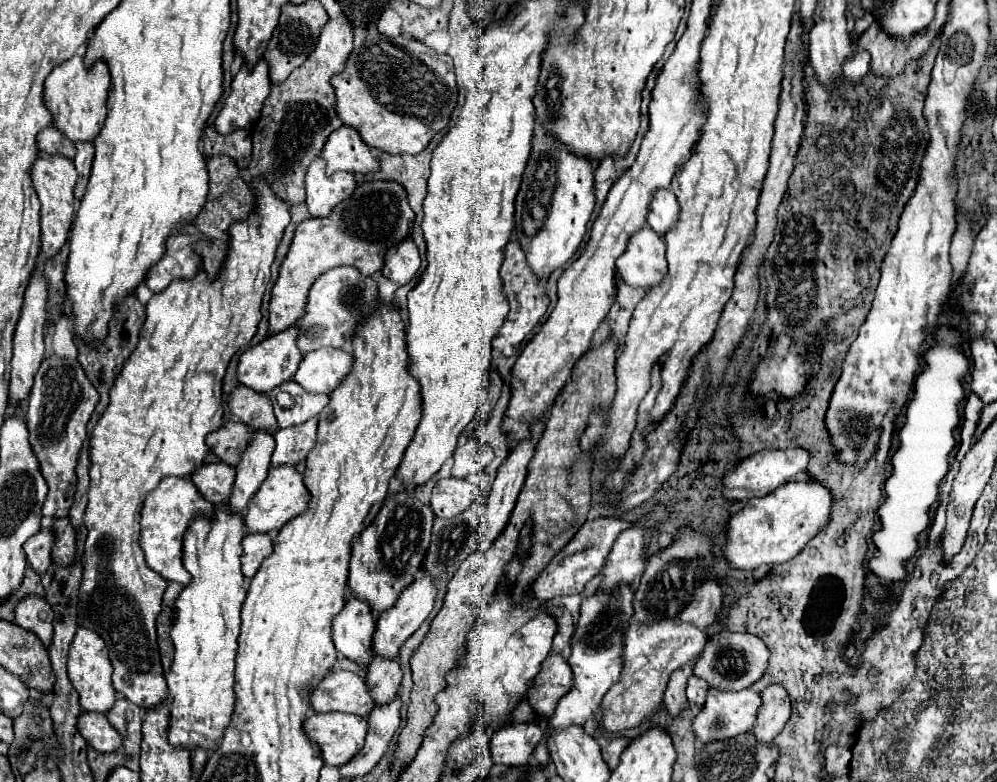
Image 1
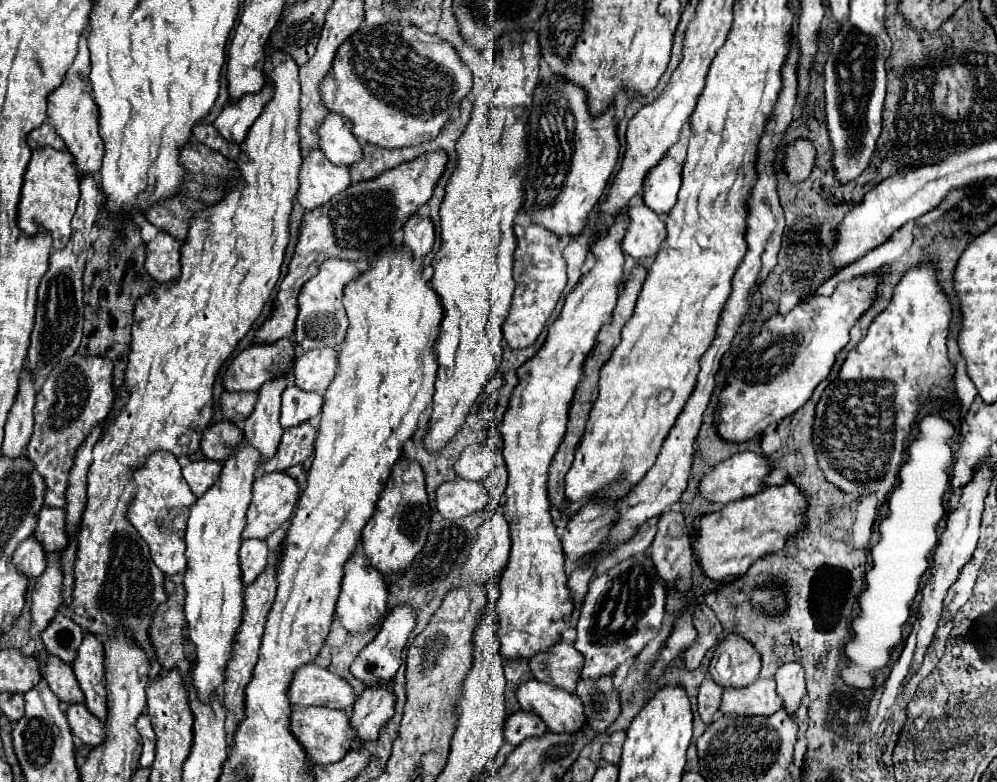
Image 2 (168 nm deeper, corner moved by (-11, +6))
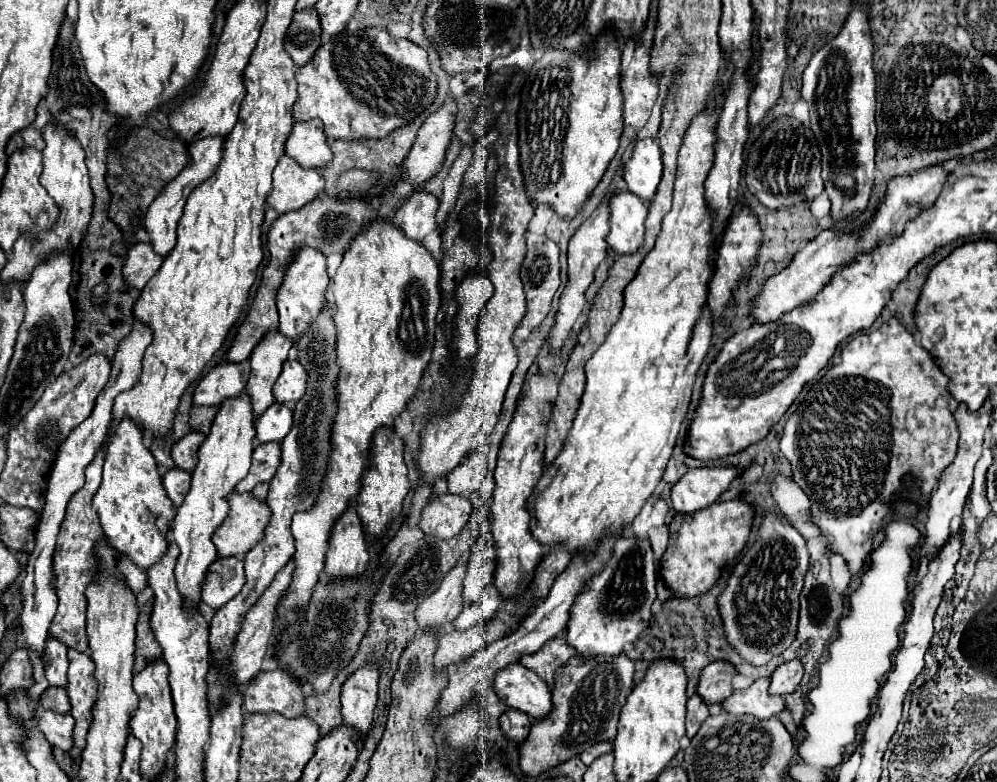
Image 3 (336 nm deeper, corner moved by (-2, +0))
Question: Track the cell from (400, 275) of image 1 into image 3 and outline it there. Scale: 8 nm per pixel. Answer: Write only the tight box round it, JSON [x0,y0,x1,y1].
[391,191,439,241]

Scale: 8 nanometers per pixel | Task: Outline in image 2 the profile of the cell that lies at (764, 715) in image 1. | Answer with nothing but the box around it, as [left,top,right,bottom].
[776,661,806,715]

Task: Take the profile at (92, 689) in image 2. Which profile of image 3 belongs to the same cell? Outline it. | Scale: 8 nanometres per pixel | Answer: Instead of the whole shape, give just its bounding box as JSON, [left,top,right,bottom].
[67,649,95,747]

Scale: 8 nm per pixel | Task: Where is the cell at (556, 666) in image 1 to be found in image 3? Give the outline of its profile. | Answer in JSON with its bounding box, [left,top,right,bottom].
[521,637,577,687]

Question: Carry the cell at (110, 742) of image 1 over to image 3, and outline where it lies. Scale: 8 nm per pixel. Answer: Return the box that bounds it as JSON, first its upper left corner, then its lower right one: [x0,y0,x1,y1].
[37,709,75,751]

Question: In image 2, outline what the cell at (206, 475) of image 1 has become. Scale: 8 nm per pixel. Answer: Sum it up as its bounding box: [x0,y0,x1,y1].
[182,459,220,497]

